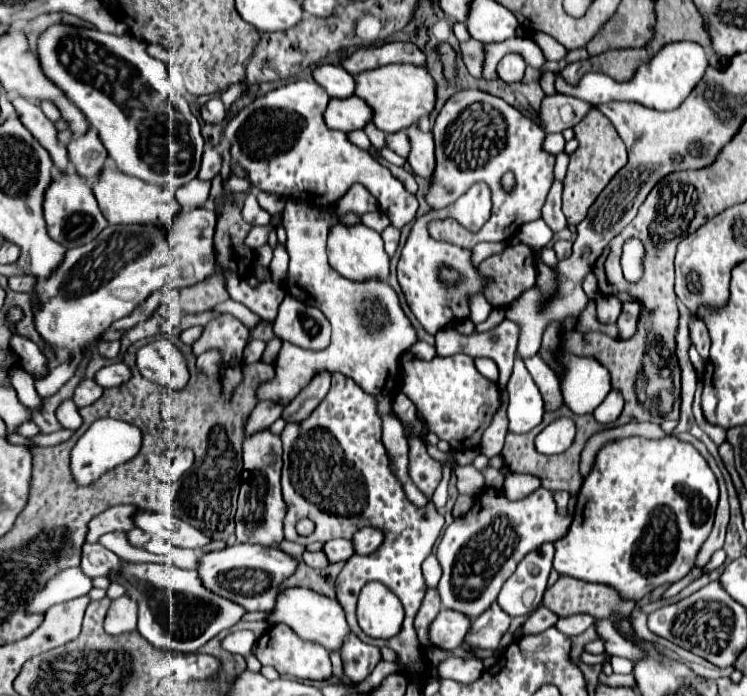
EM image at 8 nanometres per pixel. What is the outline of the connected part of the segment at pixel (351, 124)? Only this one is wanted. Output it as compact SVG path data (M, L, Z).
M350 96L344 100L330 100L326 108L326 126L332 130L342 132L354 132L364 130L366 124L370 124L374 118L374 112L368 104L364 104L362 98Z

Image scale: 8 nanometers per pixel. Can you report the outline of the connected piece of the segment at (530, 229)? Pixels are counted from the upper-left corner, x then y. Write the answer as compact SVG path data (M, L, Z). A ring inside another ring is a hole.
M534 220L530 224L524 224L517 233L519 241L533 250L545 247L552 240L552 236L554 232L548 228L544 220Z

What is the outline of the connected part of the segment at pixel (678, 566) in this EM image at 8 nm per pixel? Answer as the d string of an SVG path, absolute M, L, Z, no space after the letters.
M674 434L664 436L660 440L646 440L646 438L631 437L622 440L608 442L596 456L596 464L592 468L592 472L584 478L582 490L578 494L578 502L576 502L576 510L574 510L574 520L570 526L570 532L560 538L556 542L556 556L554 556L554 570L558 574L564 576L572 576L584 582L600 582L600 584L608 584L614 590L618 590L622 596L632 598L632 600L640 600L644 594L648 594L650 590L662 586L662 584L674 584L680 578L684 578L692 568L694 568L694 558L700 550L700 546L704 544L704 540L708 538L710 530L712 530L712 522L714 522L714 510L718 504L718 482L712 470L708 470L706 460L702 458L700 452L696 452L694 446L690 446L688 442L678 440Z

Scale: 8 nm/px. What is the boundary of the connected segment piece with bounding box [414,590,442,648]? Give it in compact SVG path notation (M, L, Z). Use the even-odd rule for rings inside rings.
M428 590L426 598L422 602L422 608L420 608L420 612L418 612L416 620L414 620L414 628L418 632L422 648L432 648L432 642L428 638L428 628L434 622L434 618L438 616L440 610L442 610L442 602L440 602L438 592L436 590Z

